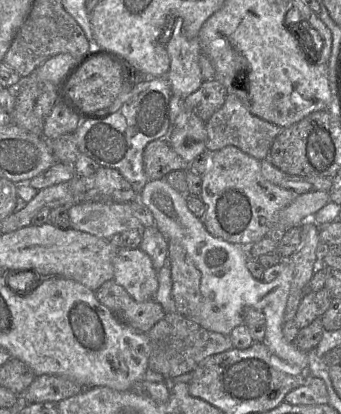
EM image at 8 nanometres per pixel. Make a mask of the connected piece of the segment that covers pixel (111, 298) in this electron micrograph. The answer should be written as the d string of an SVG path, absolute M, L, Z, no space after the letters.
M113 279L102 284L95 295L119 320L142 333L147 333L166 315L155 299L137 302Z

